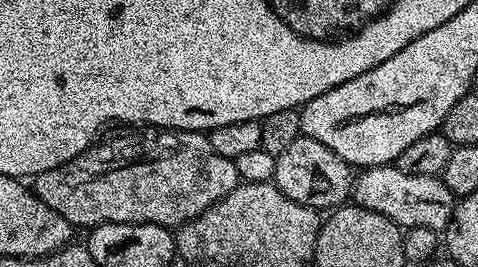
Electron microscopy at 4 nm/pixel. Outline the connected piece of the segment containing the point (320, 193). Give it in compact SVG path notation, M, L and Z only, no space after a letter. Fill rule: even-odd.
M300 134L288 149L276 156L273 184L292 201L315 209L333 209L343 206L351 198L356 175L349 163L345 163L328 145L312 141L312 137Z

